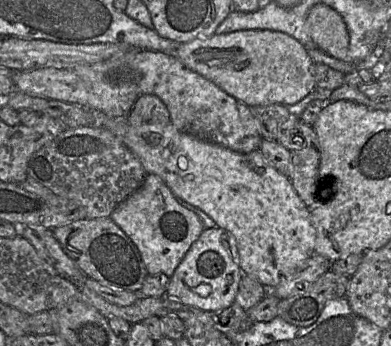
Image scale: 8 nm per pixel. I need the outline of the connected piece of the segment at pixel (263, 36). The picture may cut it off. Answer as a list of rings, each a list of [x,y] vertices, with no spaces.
[[[240,30],[213,34],[177,46],[175,57],[249,107],[293,105],[315,87],[314,62],[303,44],[292,36],[272,30]]]

